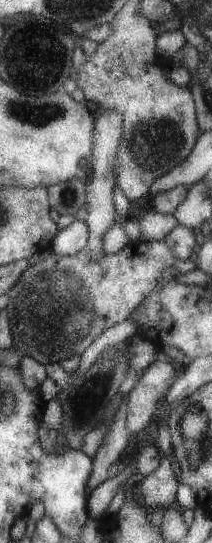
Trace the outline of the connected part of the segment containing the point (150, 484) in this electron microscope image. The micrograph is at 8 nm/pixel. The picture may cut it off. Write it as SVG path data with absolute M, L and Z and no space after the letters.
M163 455L159 468L144 476L135 492L135 498L141 498L145 508L149 510L164 510L177 506L177 480L171 461Z

